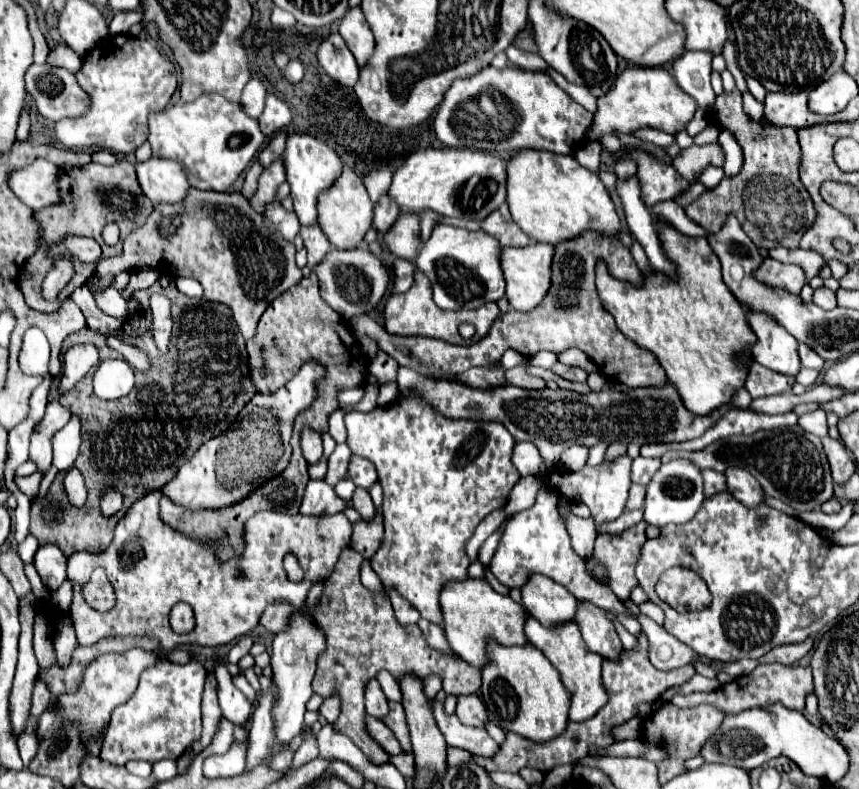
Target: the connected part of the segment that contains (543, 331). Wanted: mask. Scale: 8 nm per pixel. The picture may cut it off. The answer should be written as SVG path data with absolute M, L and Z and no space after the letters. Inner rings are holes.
M585 230L577 238L559 242L555 246L553 264L551 264L551 288L547 296L543 298L543 302L529 312L509 310L501 314L493 322L491 332L481 342L471 346L447 344L443 340L423 338L423 336L391 336L385 332L383 326L379 326L367 314L353 316L347 322L355 336L369 334L377 338L381 350L391 354L399 362L399 366L407 366L415 372L431 372L431 376L439 380L453 380L465 370L475 368L475 366L491 366L493 362L499 362L507 350L515 350L529 358L541 350L561 354L569 348L579 348L595 362L595 366L609 380L621 382L629 388L661 386L661 382L665 382L667 376L665 376L665 370L661 370L657 358L649 350L629 342L617 330L611 314L601 306L597 290L595 290L595 262L597 260L603 260L607 264L609 273L615 278L627 280L633 284L641 282L641 272L633 256L629 254L629 248L625 248L617 238L609 238L597 230ZM610 252L611 254L619 253L617 253L617 260L605 262L605 257L611 256Z

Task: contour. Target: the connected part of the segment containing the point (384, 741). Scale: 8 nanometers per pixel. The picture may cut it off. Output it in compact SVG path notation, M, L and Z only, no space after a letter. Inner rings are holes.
M367 714L367 716L365 716L365 730L367 730L367 734L369 734L389 756L395 756L395 754L401 752L397 738L393 736L393 732L391 732L381 720L377 720L377 718L373 718L373 716Z

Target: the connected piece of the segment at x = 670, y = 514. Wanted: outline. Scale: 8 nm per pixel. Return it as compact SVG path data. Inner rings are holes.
M671 460L663 464L657 474L651 478L645 494L645 506L643 506L643 520L651 526L665 526L665 524L685 524L693 514L699 510L703 502L703 480L701 470L685 460Z

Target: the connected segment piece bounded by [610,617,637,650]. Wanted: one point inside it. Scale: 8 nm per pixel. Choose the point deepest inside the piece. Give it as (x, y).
(629, 641)

